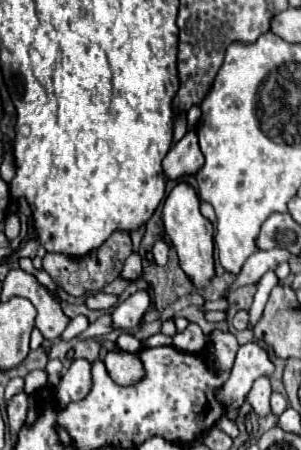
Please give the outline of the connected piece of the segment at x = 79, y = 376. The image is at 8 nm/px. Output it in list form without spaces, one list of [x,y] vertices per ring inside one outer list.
[[[75,359],[71,367],[63,373],[59,385],[55,387],[55,403],[57,407],[65,407],[73,401],[81,401],[87,397],[89,389],[91,389],[91,363]]]

